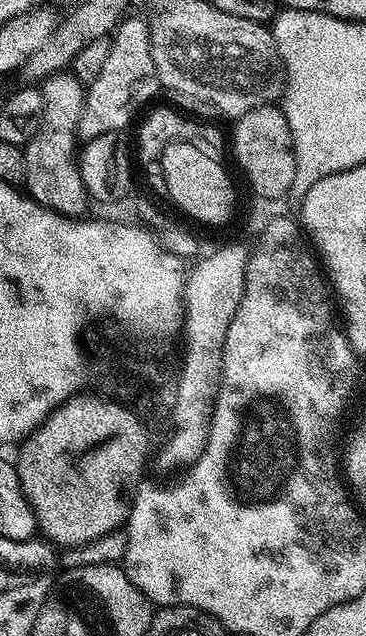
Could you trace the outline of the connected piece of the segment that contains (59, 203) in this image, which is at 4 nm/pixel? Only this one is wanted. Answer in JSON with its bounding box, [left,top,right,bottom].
[24,73,91,217]

